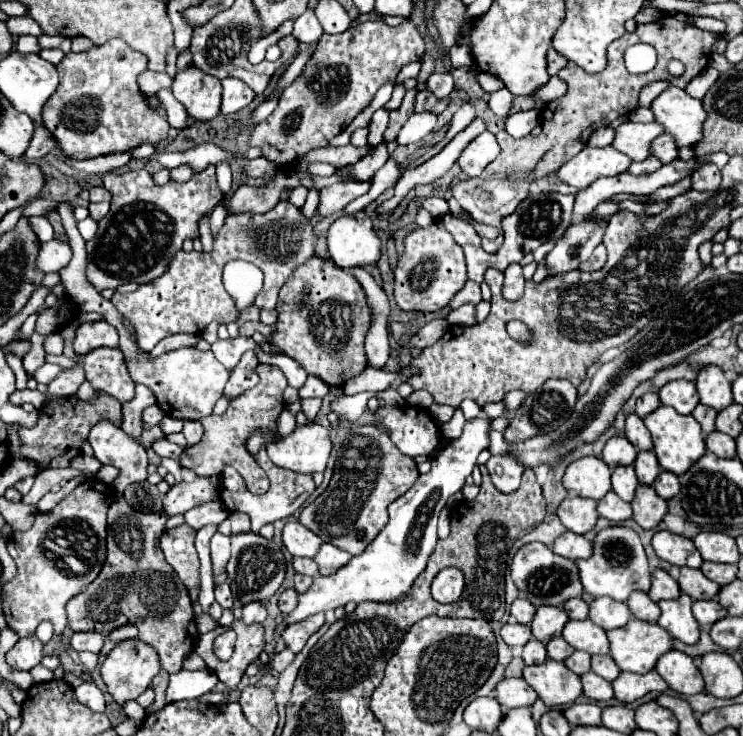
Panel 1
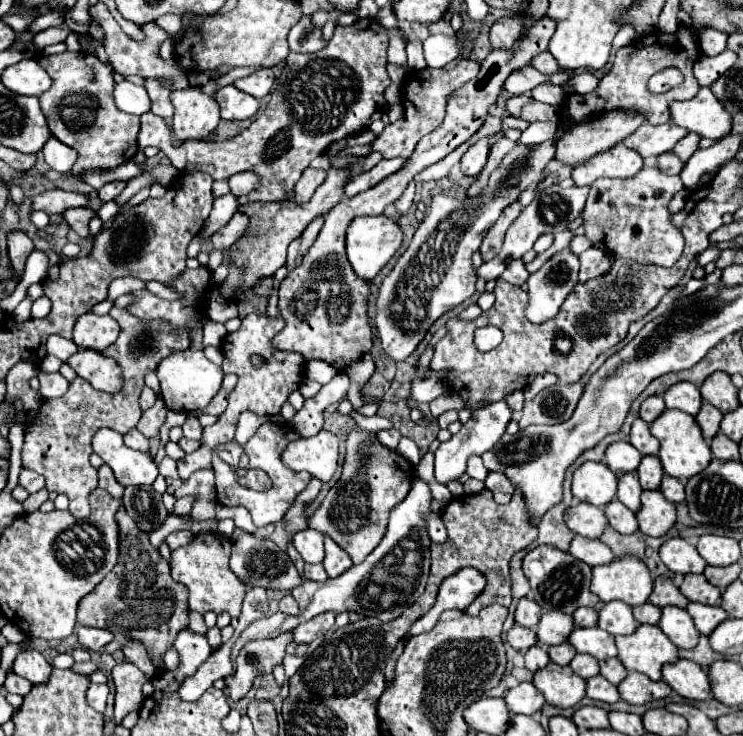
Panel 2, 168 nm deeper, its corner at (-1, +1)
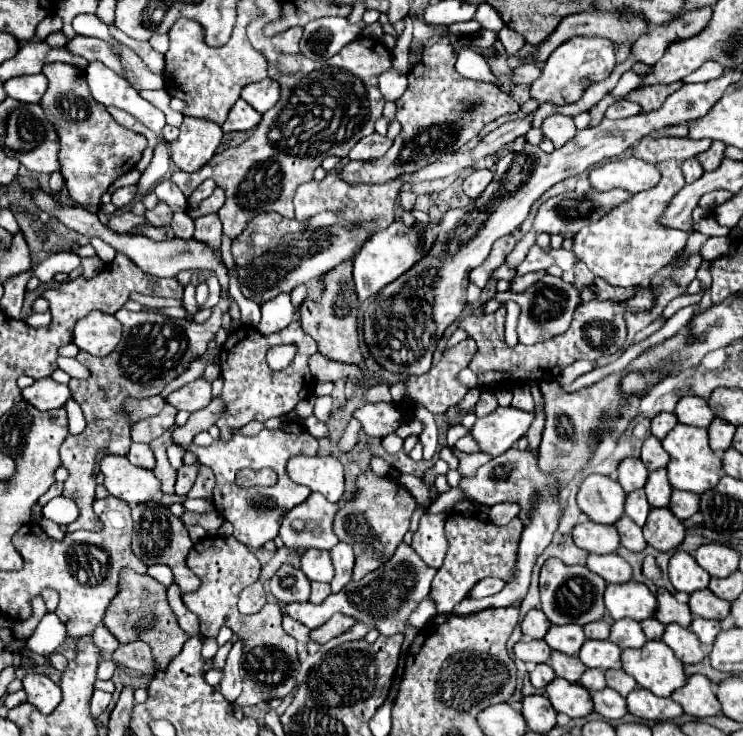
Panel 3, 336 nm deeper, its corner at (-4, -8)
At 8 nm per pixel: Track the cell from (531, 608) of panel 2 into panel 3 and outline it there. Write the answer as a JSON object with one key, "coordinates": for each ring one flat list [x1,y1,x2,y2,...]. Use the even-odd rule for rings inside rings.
{"coordinates":[[529,610,521,622,525,638,545,638,547,630,551,628,549,618,541,610]]}

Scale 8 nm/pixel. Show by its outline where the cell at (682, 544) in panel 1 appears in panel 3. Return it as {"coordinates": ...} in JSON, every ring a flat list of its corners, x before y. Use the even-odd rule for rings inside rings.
{"coordinates":[[677,550,669,562,669,578,675,590,695,592,707,588,711,576,695,562,695,558,683,550]]}

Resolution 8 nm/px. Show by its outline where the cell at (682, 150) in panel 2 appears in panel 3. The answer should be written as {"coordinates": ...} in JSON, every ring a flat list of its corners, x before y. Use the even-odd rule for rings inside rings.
{"coordinates":[[713,142,711,150,699,154,697,160,703,162,703,168,705,168,705,170,717,170,717,168,721,166,723,158,725,158,725,148,727,148,727,146,725,146,723,142]]}

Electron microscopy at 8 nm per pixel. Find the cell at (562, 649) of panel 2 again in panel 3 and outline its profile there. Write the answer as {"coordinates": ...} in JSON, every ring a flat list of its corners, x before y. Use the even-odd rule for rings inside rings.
{"coordinates":[[551,652,549,664,559,678,565,678,569,682,579,682,583,672,587,670,577,656,567,656,567,654,561,654,561,652]]}

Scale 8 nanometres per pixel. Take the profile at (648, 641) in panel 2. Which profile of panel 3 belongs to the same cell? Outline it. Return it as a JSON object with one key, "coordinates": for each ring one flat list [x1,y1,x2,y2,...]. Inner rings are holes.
{"coordinates":[[649,640,641,648,623,650,621,660,623,670,655,696,671,696,673,690,687,684,683,664,671,654,671,648,663,640]]}

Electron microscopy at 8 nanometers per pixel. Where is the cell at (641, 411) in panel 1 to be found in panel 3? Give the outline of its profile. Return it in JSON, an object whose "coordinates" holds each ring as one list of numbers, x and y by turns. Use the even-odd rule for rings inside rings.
{"coordinates":[[661,412,657,414,653,420,651,420,651,432,655,438,663,440,675,426,677,426,677,416,671,414,671,412]]}

